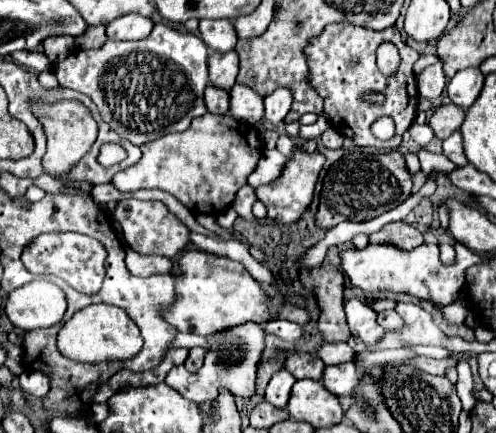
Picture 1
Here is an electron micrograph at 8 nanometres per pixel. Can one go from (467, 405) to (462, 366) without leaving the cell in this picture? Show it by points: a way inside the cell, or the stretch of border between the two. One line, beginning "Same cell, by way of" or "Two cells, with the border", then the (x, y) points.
Same cell, by way of (465, 386)

